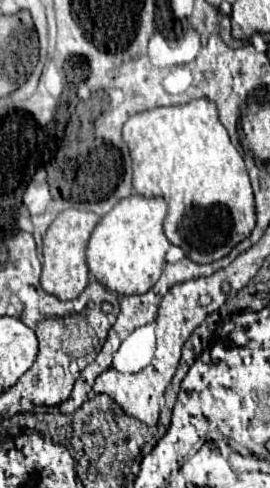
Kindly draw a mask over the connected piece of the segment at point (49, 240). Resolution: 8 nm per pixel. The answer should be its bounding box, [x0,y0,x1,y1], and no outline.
[40,208,100,300]

